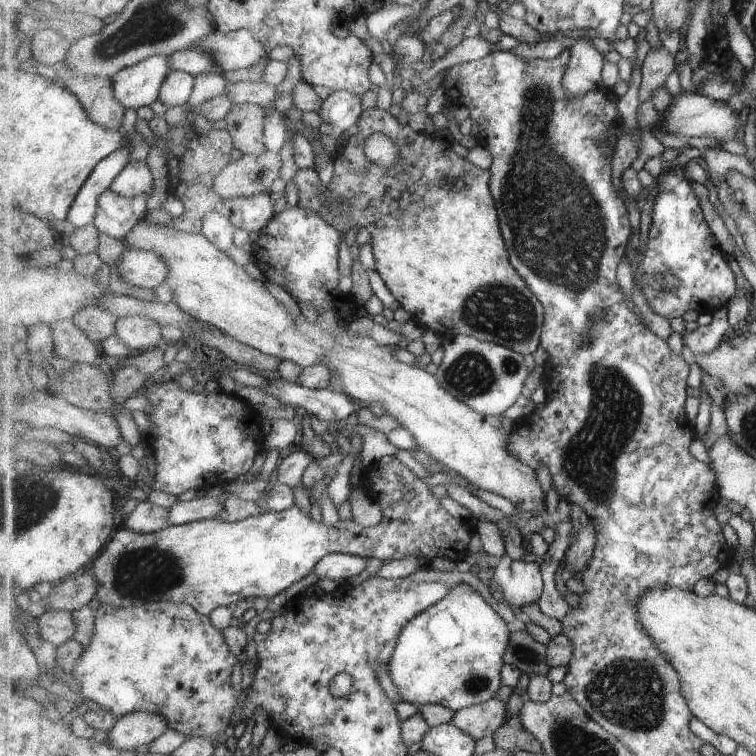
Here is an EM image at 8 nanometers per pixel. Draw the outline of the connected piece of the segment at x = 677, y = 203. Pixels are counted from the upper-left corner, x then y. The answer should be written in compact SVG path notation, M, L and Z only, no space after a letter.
M673 168L657 181L659 186L650 212L647 244L639 254L642 259L635 259L634 254L639 246L638 235L631 234L627 246L626 256L635 278L634 284L641 288L651 312L668 321L687 314L689 310L713 316L720 308L727 307L735 296L738 289L736 274L709 228L703 216L701 200L693 190L692 182L685 178L683 168Z

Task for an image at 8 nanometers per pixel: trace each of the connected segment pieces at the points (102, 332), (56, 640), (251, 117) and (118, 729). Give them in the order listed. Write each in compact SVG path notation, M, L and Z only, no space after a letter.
M95 306L79 310L75 314L75 318L73 318L73 322L81 330L85 330L85 334L96 343L105 340L107 336L115 335L117 320L119 320L119 317L115 316L115 314L111 314L108 310L103 310Z
M45 611L38 620L39 632L45 640L59 646L75 636L76 614L69 611Z
M236 104L225 116L225 129L231 134L235 148L245 154L261 156L268 151L265 144L267 110L254 104Z
M139 710L118 719L104 740L118 752L142 751L169 730L167 720L151 710Z

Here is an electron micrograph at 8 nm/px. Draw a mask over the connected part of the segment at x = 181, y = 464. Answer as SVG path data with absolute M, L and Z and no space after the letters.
M167 377L166 380L150 381L148 386L145 386L144 393L148 403L145 412L149 420L145 442L154 456L153 488L158 492L176 497L187 490L203 493L213 486L230 484L253 468L255 458L265 448L265 419L247 400L239 398L232 391L223 389L215 394L207 394L202 387L183 390L179 384Z

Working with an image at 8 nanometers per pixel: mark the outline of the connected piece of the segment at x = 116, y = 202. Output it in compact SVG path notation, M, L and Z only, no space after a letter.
M111 188L107 192L103 192L103 196L97 200L97 214L95 214L94 225L100 230L105 232L117 240L123 241L125 236L144 220L147 209L147 197L151 192L147 194L141 194L141 196L135 196L135 198L125 198L117 192L113 192Z

